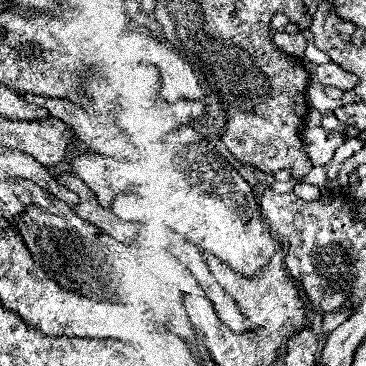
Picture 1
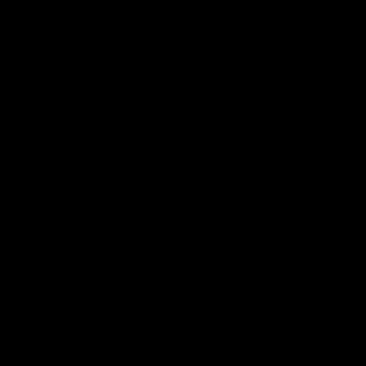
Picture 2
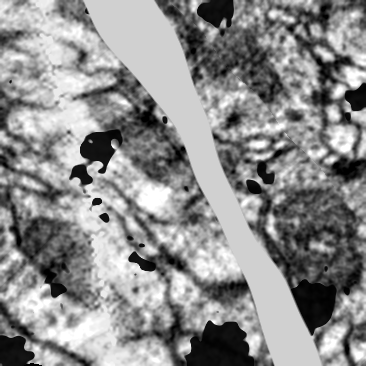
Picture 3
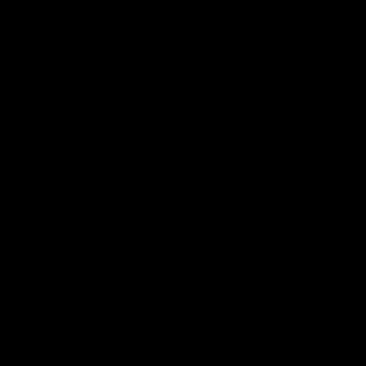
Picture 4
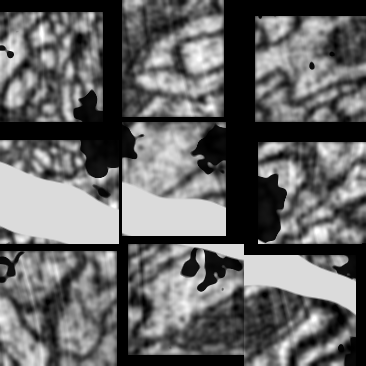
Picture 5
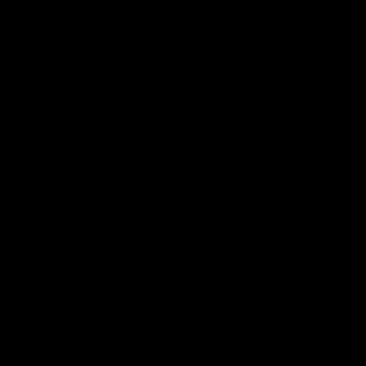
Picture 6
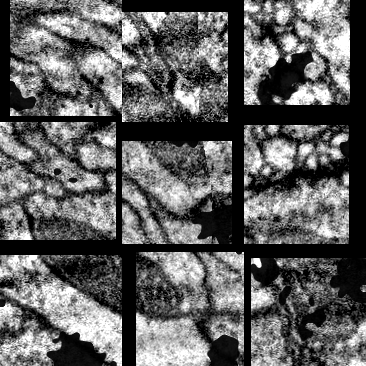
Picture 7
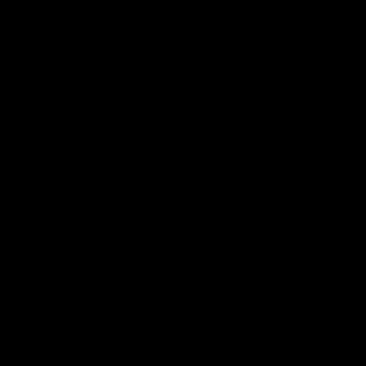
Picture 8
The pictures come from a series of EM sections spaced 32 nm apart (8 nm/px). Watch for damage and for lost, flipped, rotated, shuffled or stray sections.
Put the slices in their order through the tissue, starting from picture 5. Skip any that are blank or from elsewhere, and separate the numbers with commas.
5, 1, 3, 7

